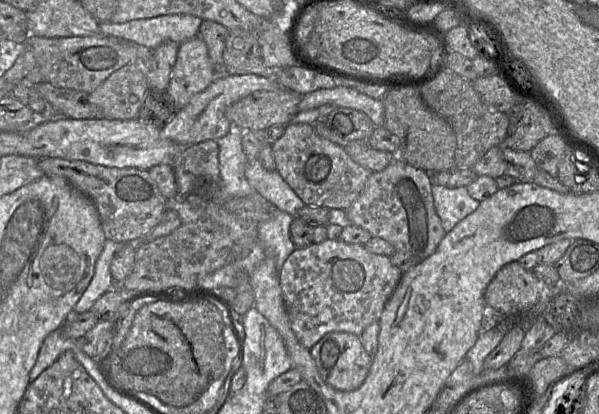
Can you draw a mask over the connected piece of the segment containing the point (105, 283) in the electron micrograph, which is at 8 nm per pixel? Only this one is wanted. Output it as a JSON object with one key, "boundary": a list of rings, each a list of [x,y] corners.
{"boundary":[[[108,239],[105,241],[95,264],[94,275],[82,297],[75,305],[74,312],[82,314],[90,311],[96,300],[112,288],[113,278],[110,273],[110,265],[115,253],[123,244]]]}

